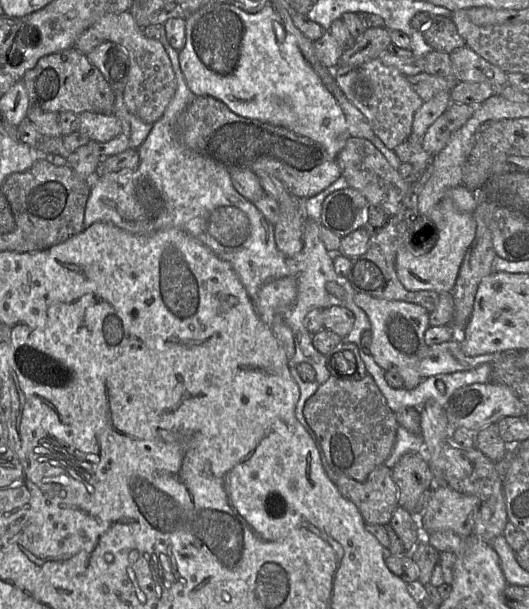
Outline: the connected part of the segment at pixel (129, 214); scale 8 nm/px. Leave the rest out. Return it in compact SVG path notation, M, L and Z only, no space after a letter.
M174 48L165 51L176 78L174 96L162 117L153 124L149 135L137 149L139 165L136 170L130 174L103 177L95 175L90 179L91 191L84 212L84 229L96 222L107 222L134 235L149 235L169 228L183 230L231 265L251 299L256 297L266 282L287 276L295 277L298 282L297 299L285 314L285 321L295 338L295 355L290 364L309 363L316 372L319 385L326 382L331 374L327 369L326 356L313 346L313 334L306 329L304 319L314 308L331 306L341 306L352 311L355 317L354 326L343 341L358 346L367 373L373 377L388 406L395 413L407 407L415 408L420 413L428 401L435 401L444 409L457 389L491 382L492 366L486 363L469 371L423 378L414 389L396 389L388 384L385 370L376 363L369 349L361 343L362 333L370 331L371 328L369 317L354 303L353 298L346 297L346 292L341 286L331 280L346 276L340 276L335 272L333 258L337 253L326 250L319 236L320 223L305 218L301 252L293 257L285 256L276 246L274 225L233 187L227 169L213 159L187 148L175 137L174 124L196 95L186 84L180 67L179 52Z

